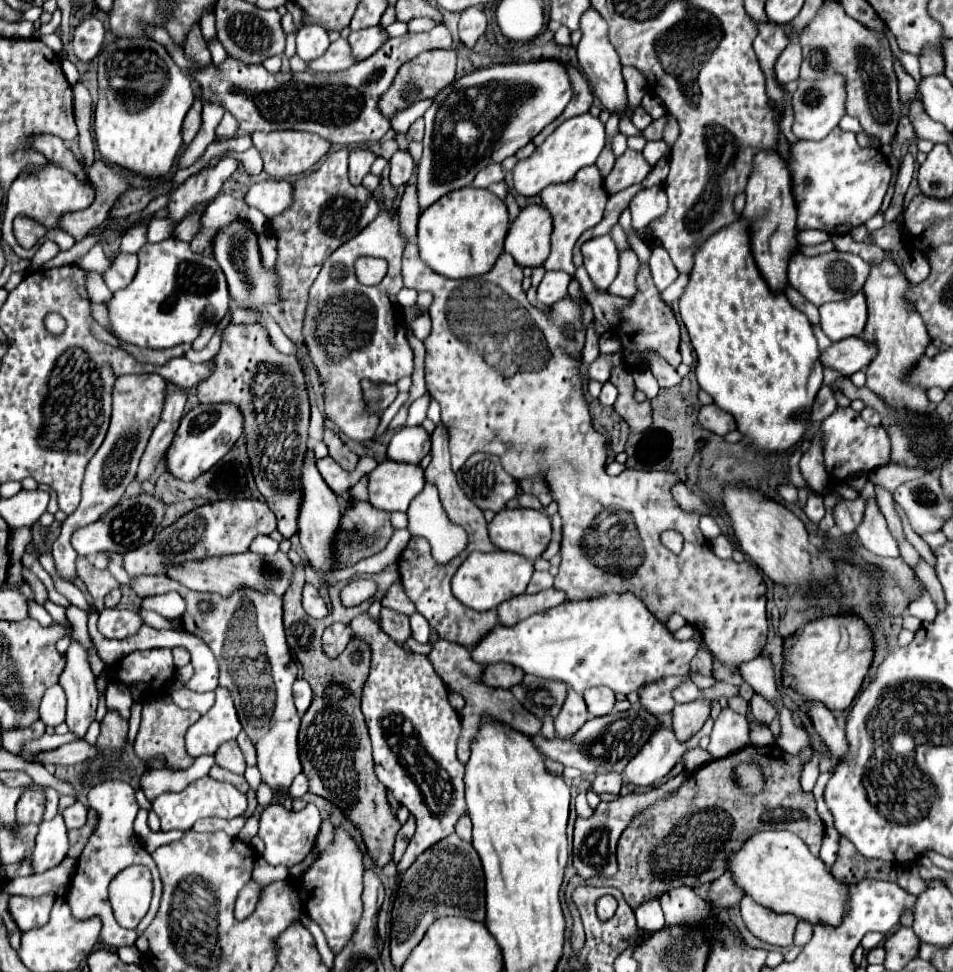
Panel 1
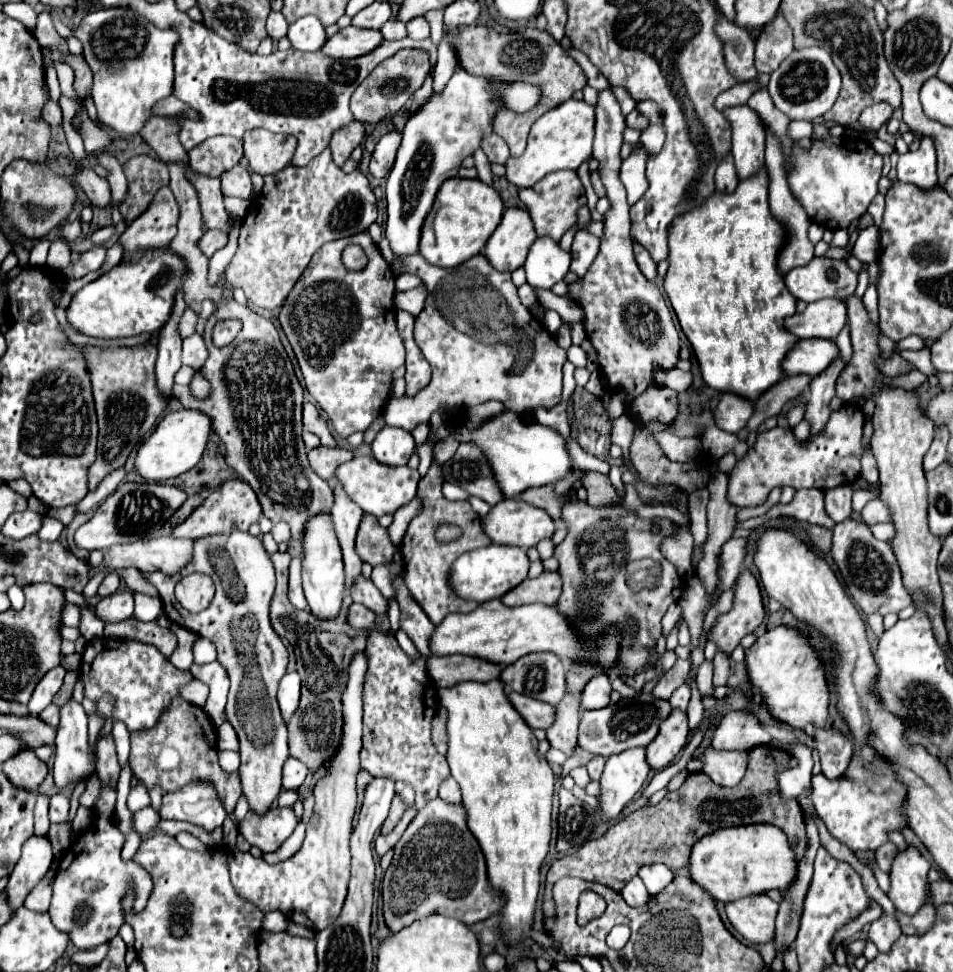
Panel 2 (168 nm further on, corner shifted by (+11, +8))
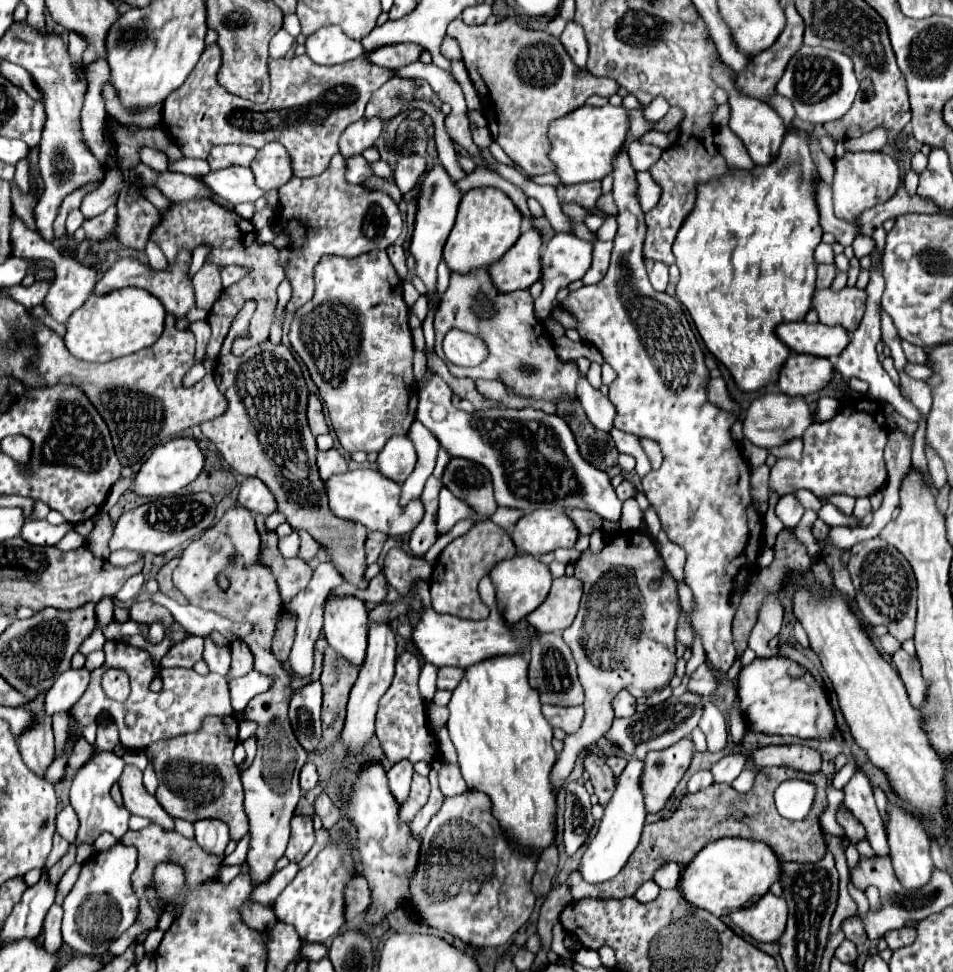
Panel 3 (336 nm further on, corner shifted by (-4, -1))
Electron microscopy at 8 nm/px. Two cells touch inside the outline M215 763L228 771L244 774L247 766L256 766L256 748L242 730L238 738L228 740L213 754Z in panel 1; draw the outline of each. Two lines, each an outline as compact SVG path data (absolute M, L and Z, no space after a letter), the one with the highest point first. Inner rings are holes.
M242 730L238 738L235 739L238 742L238 746L241 749L241 753L244 756L244 760L247 766L256 766L257 764L257 754L256 748L252 744L252 741L249 741L248 735L245 731Z
M228 740L223 743L213 756L215 763L224 769L228 769L228 771L244 774L245 769L247 769L244 756L235 740Z

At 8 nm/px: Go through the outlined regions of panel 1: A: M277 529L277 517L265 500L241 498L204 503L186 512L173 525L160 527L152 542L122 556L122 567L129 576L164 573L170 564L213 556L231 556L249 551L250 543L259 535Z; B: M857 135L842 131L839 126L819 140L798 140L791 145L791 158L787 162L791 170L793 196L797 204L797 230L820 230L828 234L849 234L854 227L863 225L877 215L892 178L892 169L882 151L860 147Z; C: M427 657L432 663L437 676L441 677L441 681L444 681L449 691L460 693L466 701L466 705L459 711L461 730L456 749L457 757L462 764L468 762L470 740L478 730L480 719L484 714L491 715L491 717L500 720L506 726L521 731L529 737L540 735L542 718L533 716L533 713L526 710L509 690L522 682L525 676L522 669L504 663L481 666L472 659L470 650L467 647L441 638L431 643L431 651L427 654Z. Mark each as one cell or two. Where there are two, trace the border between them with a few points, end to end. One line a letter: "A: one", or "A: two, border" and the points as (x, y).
A: one
B: one
C: two, border (483, 666), (480, 679), (485, 684), (508, 689)

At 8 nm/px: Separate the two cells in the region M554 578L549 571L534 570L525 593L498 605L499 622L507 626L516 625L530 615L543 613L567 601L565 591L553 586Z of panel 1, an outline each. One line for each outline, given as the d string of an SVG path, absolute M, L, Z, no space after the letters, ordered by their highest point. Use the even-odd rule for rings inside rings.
M535 571L531 577L530 584L526 589L525 593L533 594L539 593L543 589L549 589L553 587L554 576L549 573L549 571Z
M554 586L543 589L539 593L521 593L508 601L502 602L497 607L498 620L504 625L511 626L535 615L543 613L567 601L565 591Z

